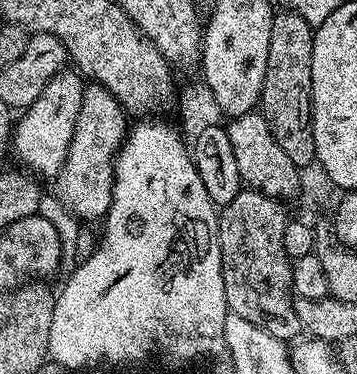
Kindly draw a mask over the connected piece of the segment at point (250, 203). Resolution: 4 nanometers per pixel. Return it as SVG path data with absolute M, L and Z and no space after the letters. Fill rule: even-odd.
M243 189L231 203L219 213L218 243L221 247L222 279L225 288L225 301L228 312L261 327L279 341L292 342L303 333L301 321L297 318L292 299L292 260L284 247L284 229L289 220L284 205L273 198L252 189Z

